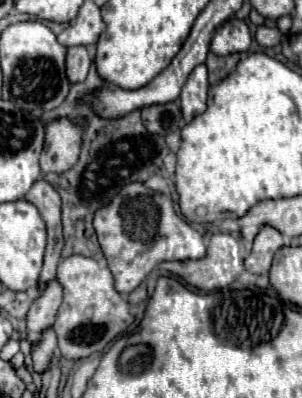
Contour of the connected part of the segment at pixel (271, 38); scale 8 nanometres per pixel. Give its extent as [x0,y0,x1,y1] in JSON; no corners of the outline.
[256,25,282,47]

